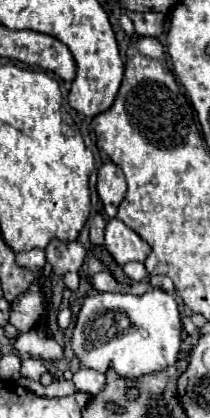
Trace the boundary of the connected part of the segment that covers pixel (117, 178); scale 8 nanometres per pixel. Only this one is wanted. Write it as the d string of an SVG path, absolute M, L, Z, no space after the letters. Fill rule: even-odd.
M108 162L98 170L98 182L96 182L96 190L98 196L104 204L114 204L118 206L124 196L126 196L126 180L124 180L124 172Z

